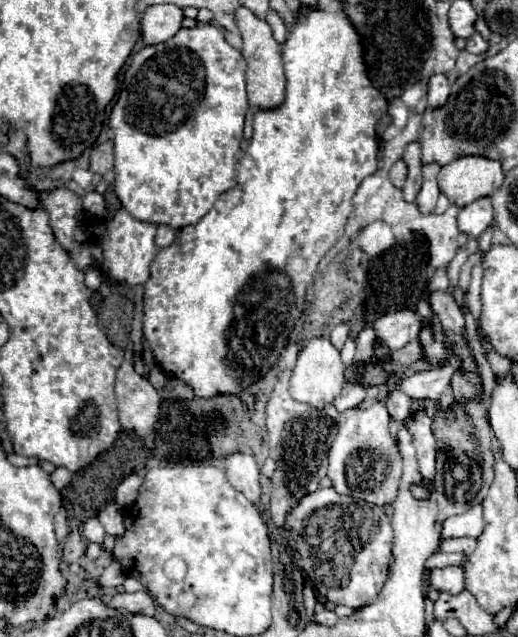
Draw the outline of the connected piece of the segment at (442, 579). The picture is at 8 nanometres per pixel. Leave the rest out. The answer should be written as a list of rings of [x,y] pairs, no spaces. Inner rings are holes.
[[[446,566],[430,572],[430,586],[436,590],[446,590],[448,594],[460,594],[464,590],[464,568],[462,566]]]

